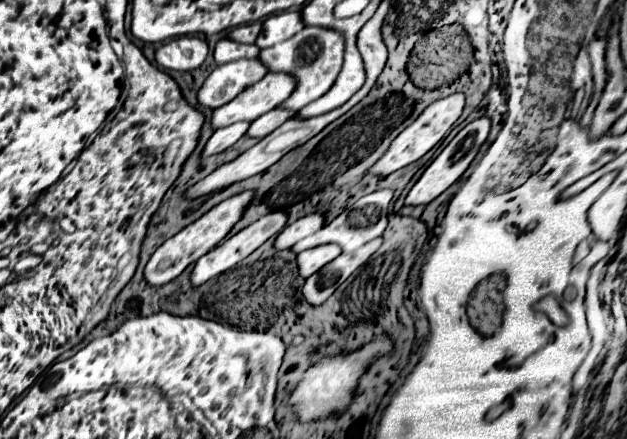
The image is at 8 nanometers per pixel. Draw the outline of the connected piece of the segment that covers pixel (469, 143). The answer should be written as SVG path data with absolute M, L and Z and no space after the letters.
M480 117L476 121L472 121L470 125L466 125L450 143L448 147L432 161L432 165L422 173L422 177L416 181L416 185L410 189L408 197L406 197L406 205L408 207L418 207L418 205L428 205L430 201L434 201L440 193L444 193L450 185L454 185L464 171L470 167L470 163L474 161L474 157L478 155L480 147L486 143L490 133L490 119L488 117Z

